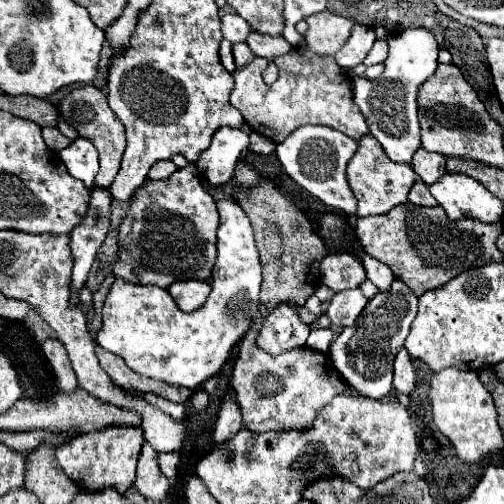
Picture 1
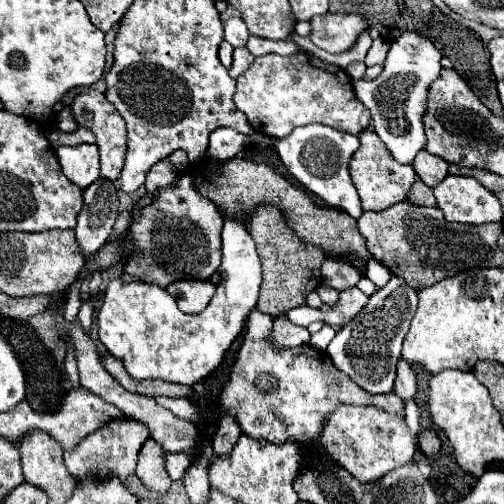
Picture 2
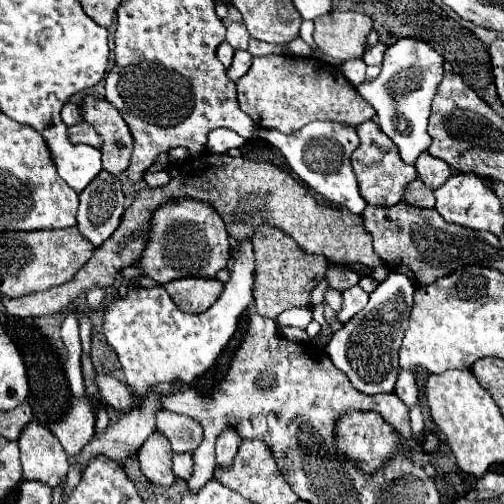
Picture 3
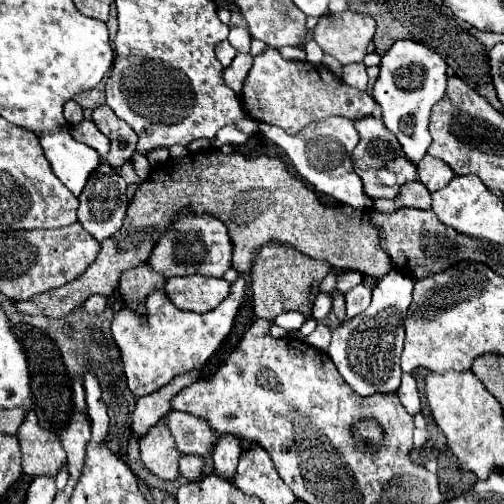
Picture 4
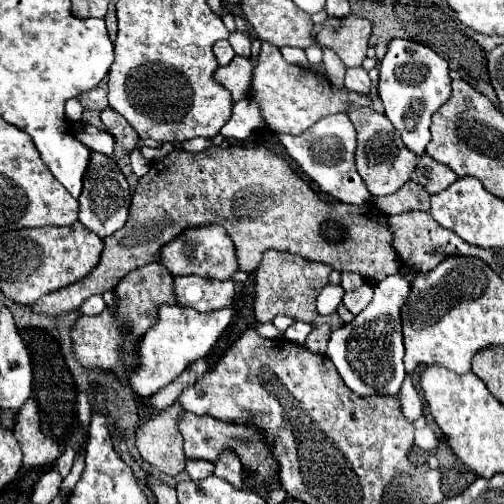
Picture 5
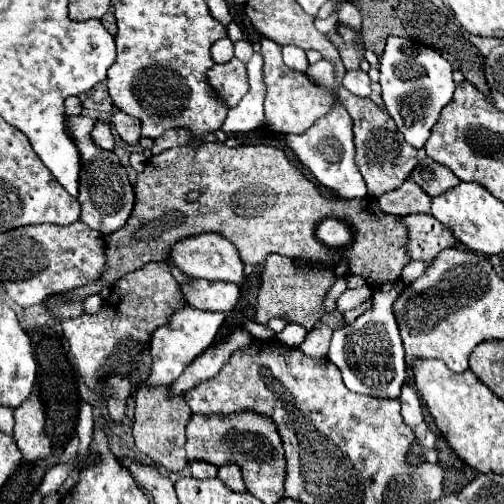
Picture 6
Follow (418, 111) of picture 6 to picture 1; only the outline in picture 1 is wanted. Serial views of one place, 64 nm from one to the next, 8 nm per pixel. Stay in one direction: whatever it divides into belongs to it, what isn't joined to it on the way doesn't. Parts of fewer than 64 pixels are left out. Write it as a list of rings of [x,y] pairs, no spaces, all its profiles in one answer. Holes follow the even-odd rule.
[[[408,28],[404,30],[402,34],[398,36],[392,36],[388,40],[388,58],[386,58],[386,68],[380,76],[378,82],[370,82],[368,78],[352,78],[352,94],[354,94],[354,102],[356,106],[360,108],[362,116],[366,118],[368,122],[368,130],[370,134],[382,144],[384,152],[388,154],[388,158],[392,162],[410,162],[414,152],[422,146],[420,144],[420,124],[418,124],[418,116],[416,116],[416,110],[418,110],[418,86],[428,80],[432,76],[432,72],[436,70],[438,66],[438,42],[436,38],[432,36],[432,32],[428,32],[426,28]]]

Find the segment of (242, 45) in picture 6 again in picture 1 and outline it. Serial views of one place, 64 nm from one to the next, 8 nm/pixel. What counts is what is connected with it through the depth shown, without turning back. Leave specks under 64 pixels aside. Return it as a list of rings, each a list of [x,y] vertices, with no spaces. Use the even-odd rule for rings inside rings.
[[[226,12],[226,14],[222,16],[222,34],[224,34],[224,38],[230,40],[232,44],[244,42],[244,40],[248,38],[248,34],[250,34],[250,26],[248,26],[248,22],[246,22],[240,14],[236,14],[236,12]]]

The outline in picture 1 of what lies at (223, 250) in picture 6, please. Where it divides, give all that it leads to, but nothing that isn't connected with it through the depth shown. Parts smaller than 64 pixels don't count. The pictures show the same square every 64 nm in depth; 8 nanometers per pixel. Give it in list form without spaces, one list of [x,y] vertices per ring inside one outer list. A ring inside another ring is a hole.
[[[188,164],[186,168],[178,168],[166,180],[146,180],[132,194],[132,202],[126,208],[126,216],[124,216],[122,224],[118,226],[118,256],[116,256],[116,262],[112,266],[112,274],[116,278],[122,278],[124,282],[132,282],[132,284],[156,284],[160,288],[168,288],[172,282],[178,282],[178,280],[192,280],[192,278],[196,278],[196,280],[208,280],[208,276],[210,276],[210,272],[214,268],[214,262],[216,262],[216,230],[218,230],[218,208],[212,202],[212,196],[202,186],[202,182],[200,182],[200,178],[196,174],[196,166],[194,164]]]

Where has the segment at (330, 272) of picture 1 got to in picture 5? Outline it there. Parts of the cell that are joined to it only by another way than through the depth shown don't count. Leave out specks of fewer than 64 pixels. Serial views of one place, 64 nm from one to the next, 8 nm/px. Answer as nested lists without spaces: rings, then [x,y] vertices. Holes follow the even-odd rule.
[[[342,272],[342,280],[340,280],[340,286],[348,292],[348,290],[356,290],[358,286],[364,284],[364,278],[360,274],[354,274],[354,272]]]

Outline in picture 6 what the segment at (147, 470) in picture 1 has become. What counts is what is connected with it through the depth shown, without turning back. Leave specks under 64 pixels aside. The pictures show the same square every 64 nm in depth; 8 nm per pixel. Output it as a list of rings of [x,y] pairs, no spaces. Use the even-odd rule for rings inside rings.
[[[156,386],[156,388],[138,388],[136,394],[136,422],[134,422],[134,442],[140,452],[144,452],[148,458],[152,458],[158,466],[164,466],[170,472],[184,470],[188,466],[186,452],[184,452],[184,428],[188,424],[188,416],[192,414],[188,404],[184,402],[184,396],[166,398],[168,388]]]

